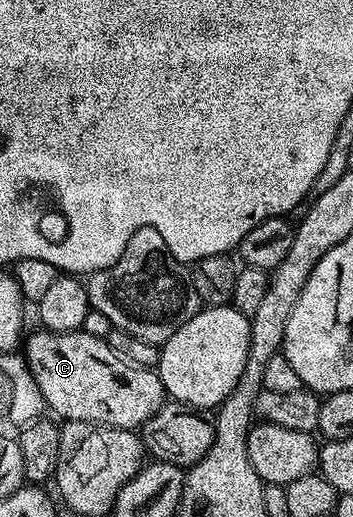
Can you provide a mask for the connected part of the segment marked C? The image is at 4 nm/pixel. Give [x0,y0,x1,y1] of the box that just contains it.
[22,329,166,429]

